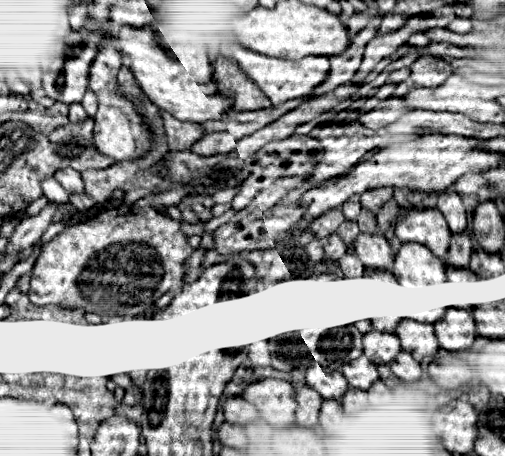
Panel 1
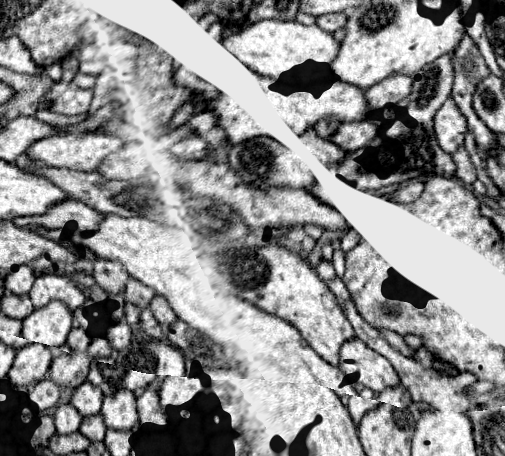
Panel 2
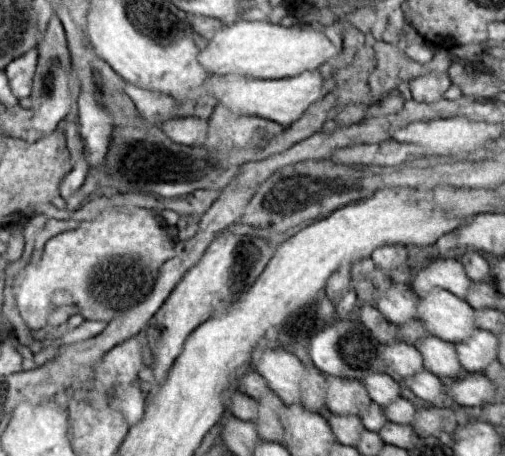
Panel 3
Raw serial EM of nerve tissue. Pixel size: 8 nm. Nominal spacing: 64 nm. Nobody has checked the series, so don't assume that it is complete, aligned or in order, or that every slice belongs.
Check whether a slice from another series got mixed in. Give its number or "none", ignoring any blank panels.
none

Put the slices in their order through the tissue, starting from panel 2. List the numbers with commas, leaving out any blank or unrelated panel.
2, 3, 1

